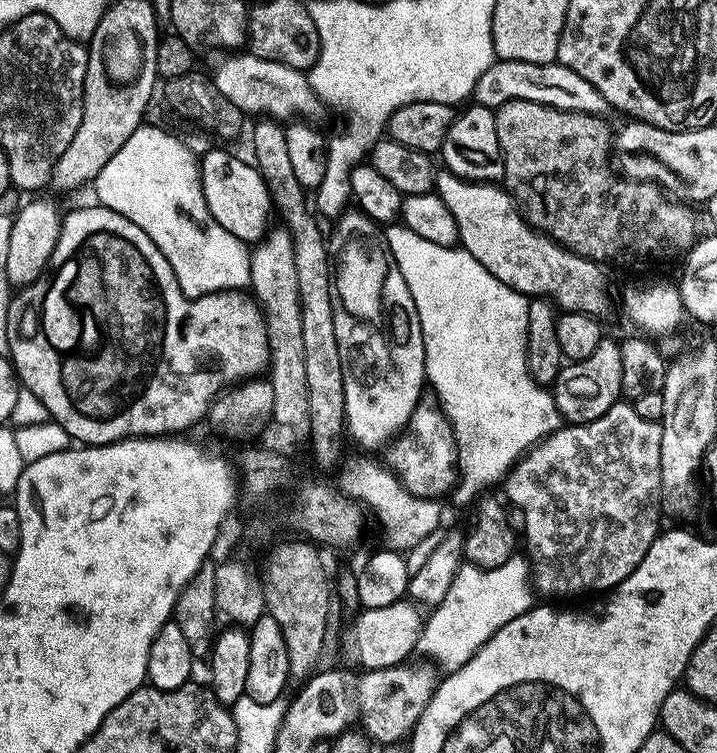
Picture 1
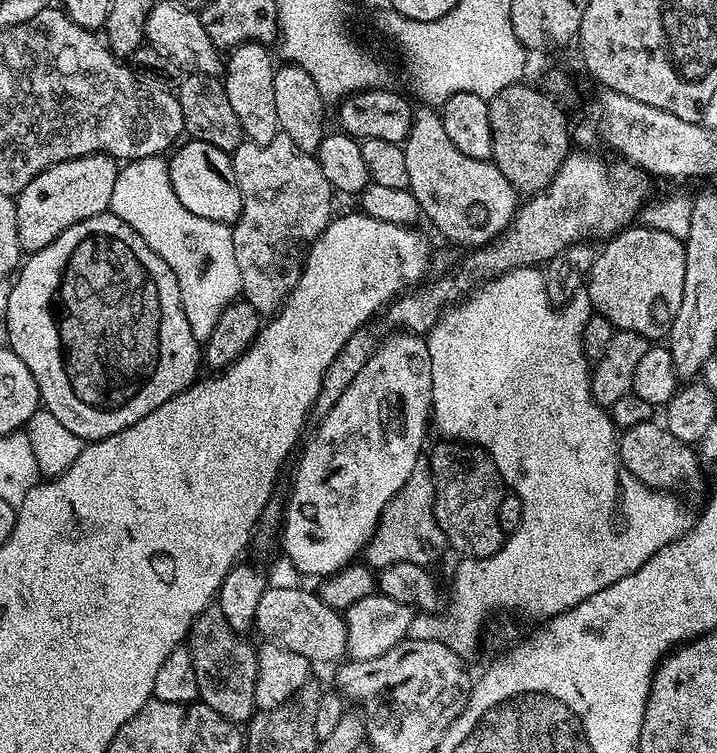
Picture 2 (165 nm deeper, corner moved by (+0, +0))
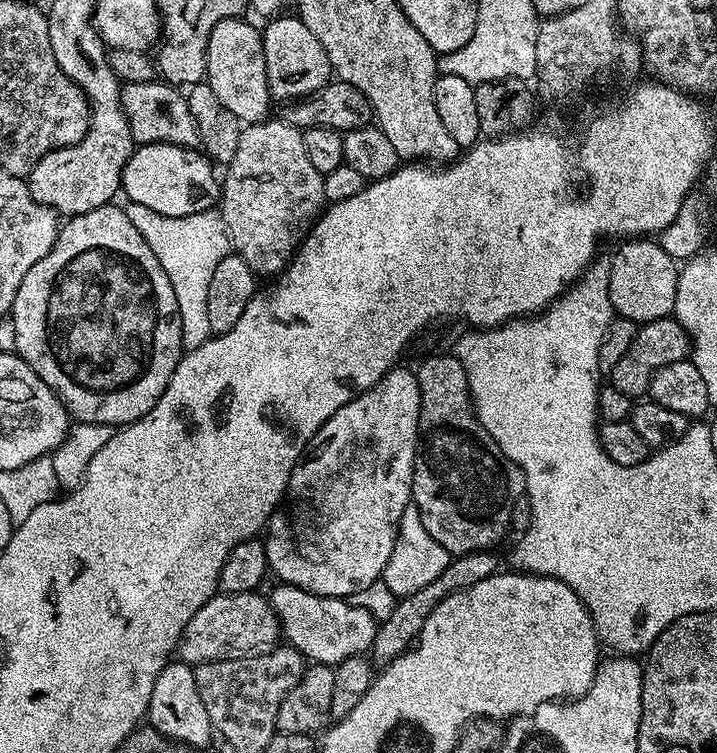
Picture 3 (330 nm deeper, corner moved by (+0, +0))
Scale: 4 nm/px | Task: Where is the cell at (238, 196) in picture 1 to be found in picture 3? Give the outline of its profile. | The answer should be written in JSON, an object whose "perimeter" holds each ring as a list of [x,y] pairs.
{"perimeter":[[[142,144],[133,151],[132,157],[126,162],[122,192],[123,195],[129,196],[127,199],[131,203],[146,206],[146,210],[154,210],[158,214],[185,216],[211,212],[217,207],[222,191],[222,184],[215,170],[217,171],[213,161],[209,160],[203,151],[196,148],[183,148],[177,144]]]}

